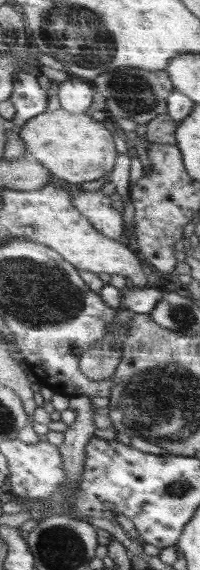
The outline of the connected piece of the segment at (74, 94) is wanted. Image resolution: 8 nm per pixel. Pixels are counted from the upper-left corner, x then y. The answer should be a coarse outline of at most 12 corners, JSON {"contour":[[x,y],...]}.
{"contour":[[68,79],[60,87],[61,105],[85,114],[96,90],[87,80]]}

